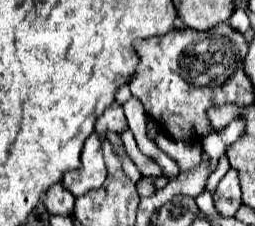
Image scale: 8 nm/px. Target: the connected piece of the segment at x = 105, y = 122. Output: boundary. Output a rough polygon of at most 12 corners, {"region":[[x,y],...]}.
{"region":[[113,103],[99,117],[97,133],[123,133],[127,119],[123,107]]}

